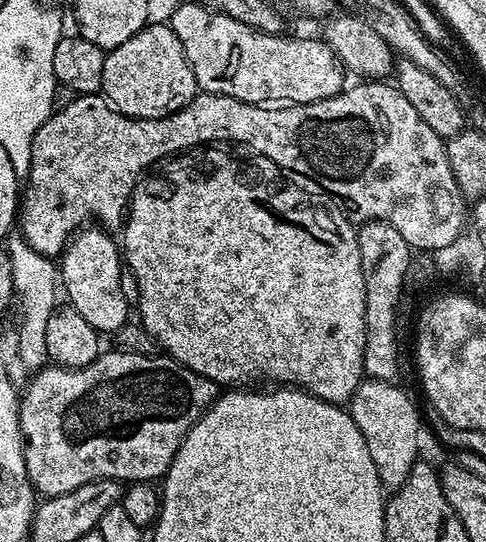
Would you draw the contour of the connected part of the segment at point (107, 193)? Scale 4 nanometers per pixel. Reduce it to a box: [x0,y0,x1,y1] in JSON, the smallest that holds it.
[17,82,469,258]

